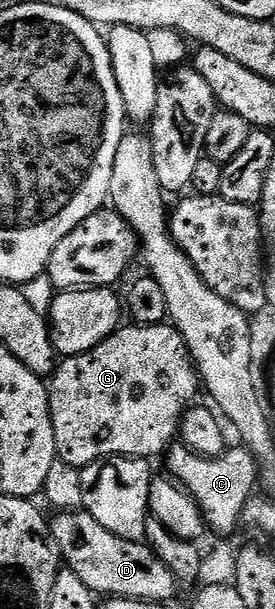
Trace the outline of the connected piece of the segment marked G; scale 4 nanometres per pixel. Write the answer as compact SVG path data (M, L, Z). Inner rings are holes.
M122 325L112 335L108 335L99 345L95 345L95 349L91 349L82 355L70 355L62 358L58 362L56 371L53 372L48 380L47 386L49 389L51 425L55 429L57 458L71 467L83 469L87 465L94 463L96 459L108 459L110 455L132 455L135 459L148 460L152 460L154 458L153 455L164 456L174 440L178 438L181 429L181 418L185 416L186 411L196 400L193 398L197 395L197 387L199 391L199 376L193 357L189 354L183 337L171 325L158 325L156 327Z

